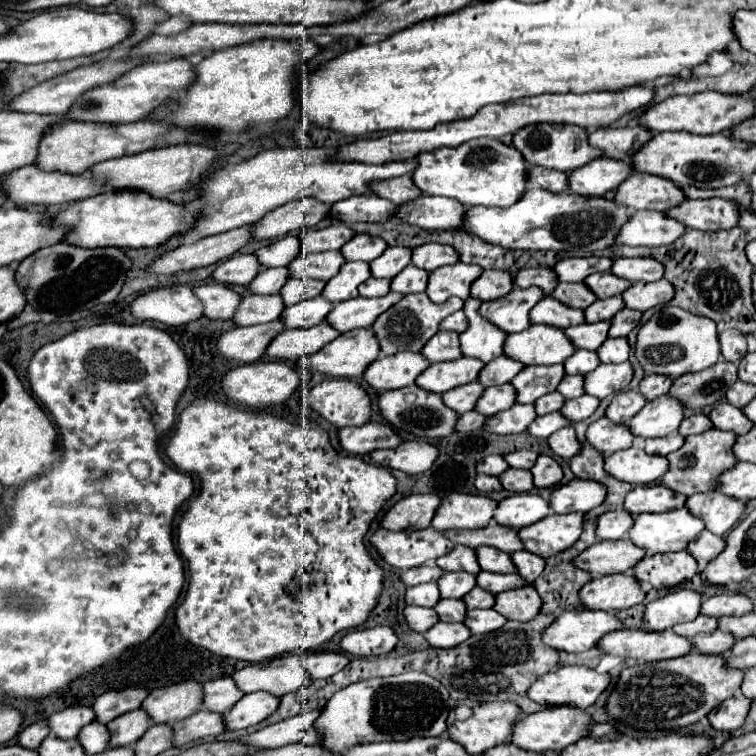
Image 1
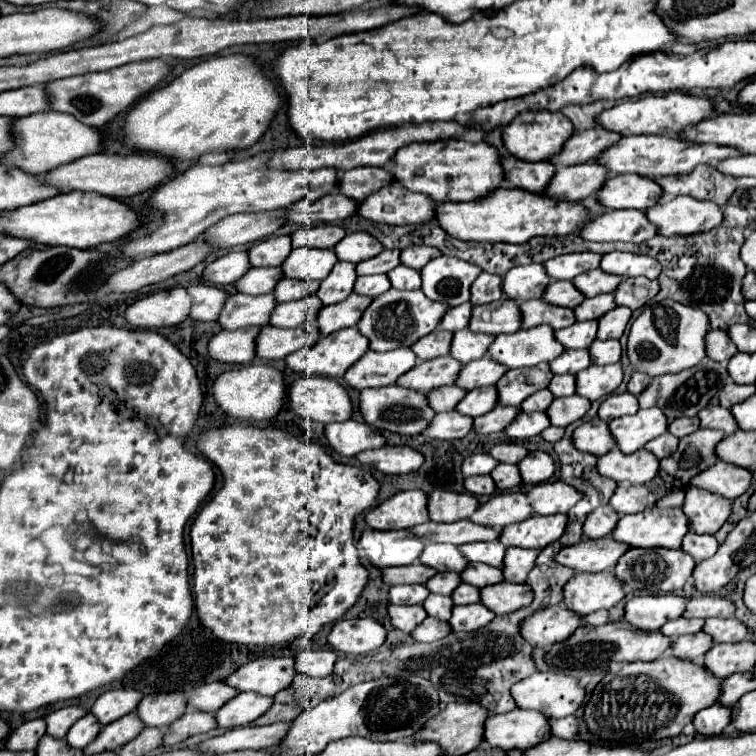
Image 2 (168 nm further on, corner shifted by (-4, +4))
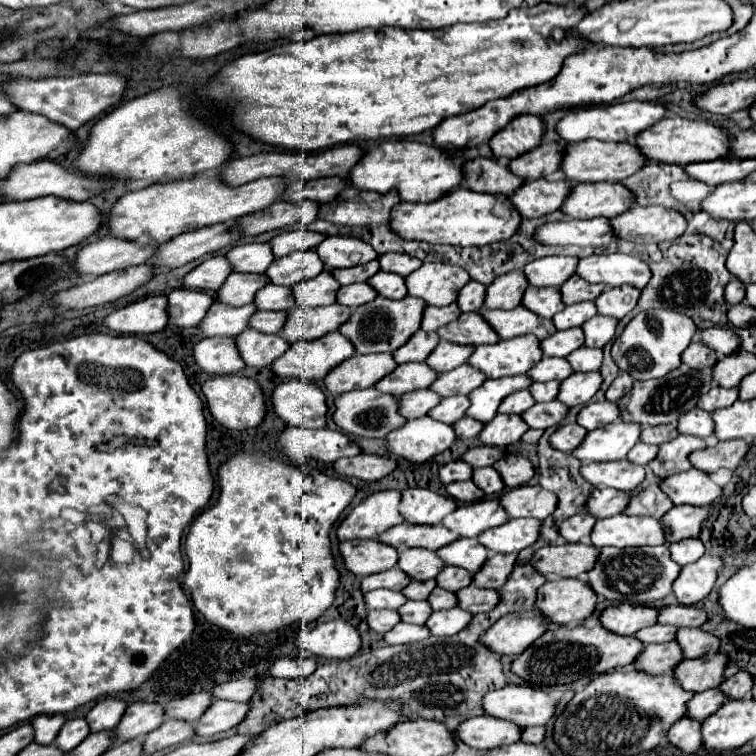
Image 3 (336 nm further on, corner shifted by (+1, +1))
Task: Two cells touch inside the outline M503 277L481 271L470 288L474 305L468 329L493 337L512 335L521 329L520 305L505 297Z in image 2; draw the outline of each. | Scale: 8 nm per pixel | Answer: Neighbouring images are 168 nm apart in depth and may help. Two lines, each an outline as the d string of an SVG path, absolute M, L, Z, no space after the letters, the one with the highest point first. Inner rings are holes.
M481 271L470 288L470 301L474 306L489 304L504 297L503 277Z
M504 296L495 302L474 306L468 329L493 337L512 335L521 329L520 305Z

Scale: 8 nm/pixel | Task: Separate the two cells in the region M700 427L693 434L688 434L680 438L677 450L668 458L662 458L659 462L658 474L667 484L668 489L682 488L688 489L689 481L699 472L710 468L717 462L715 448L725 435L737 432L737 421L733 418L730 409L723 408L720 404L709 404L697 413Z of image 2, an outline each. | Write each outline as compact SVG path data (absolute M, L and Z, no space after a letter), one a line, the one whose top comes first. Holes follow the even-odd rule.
M709 404L697 413L700 428L710 428L723 431L730 435L737 432L737 421L733 418L730 409L723 408L720 404Z
M699 427L693 434L680 438L673 455L659 462L658 474L668 489L688 489L693 476L713 466L717 462L715 448L725 435L723 431Z

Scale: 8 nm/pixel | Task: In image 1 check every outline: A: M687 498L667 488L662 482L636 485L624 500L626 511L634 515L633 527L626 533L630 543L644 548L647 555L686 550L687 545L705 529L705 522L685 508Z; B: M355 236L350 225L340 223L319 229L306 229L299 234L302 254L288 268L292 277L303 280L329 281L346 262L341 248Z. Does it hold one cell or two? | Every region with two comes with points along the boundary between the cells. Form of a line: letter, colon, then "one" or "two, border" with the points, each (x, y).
A: two, border (684, 507), (660, 512), (642, 512), (634, 515)
B: two, border (340, 251), (338, 249), (328, 249), (325, 251), (302, 253)

